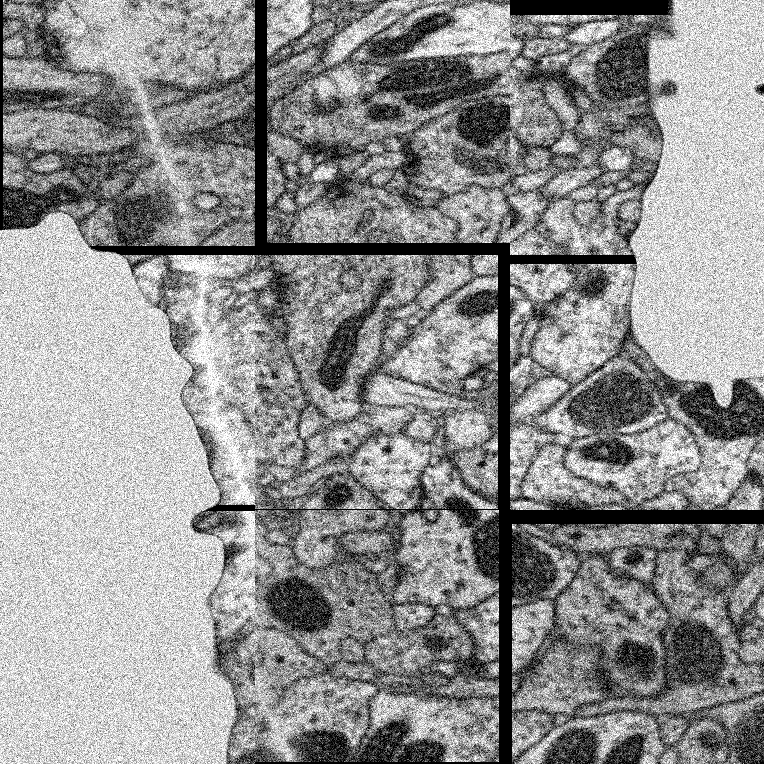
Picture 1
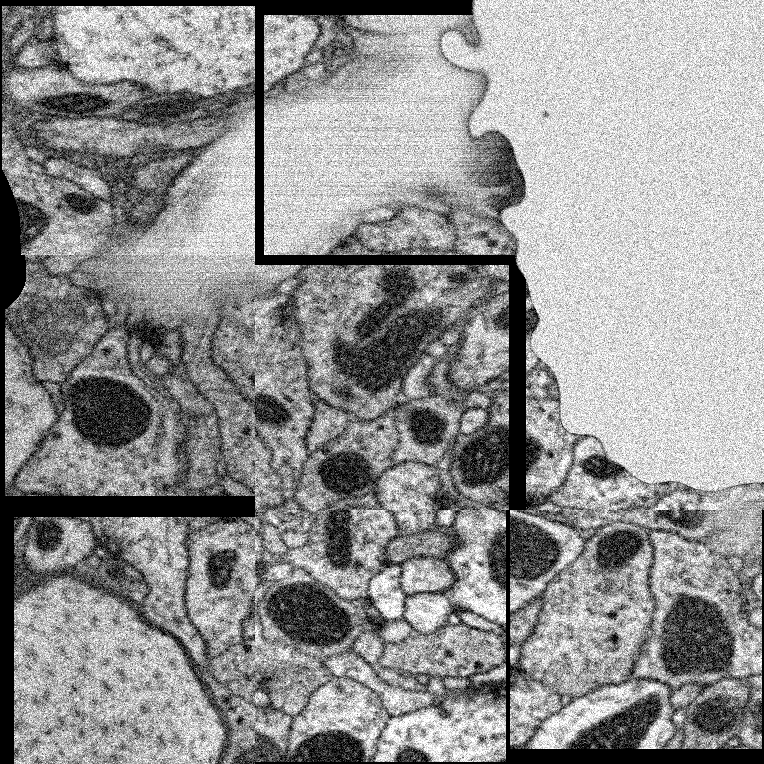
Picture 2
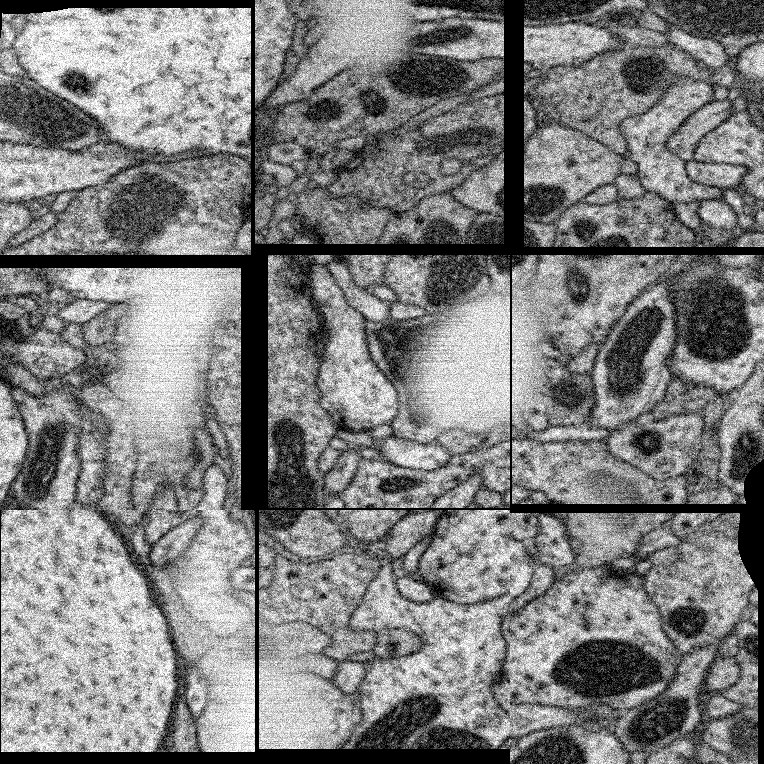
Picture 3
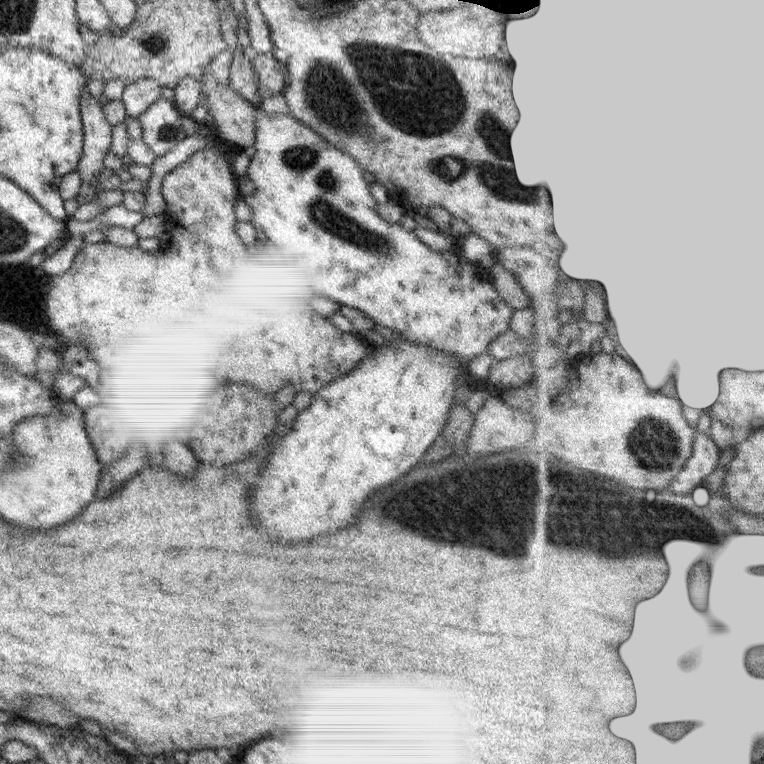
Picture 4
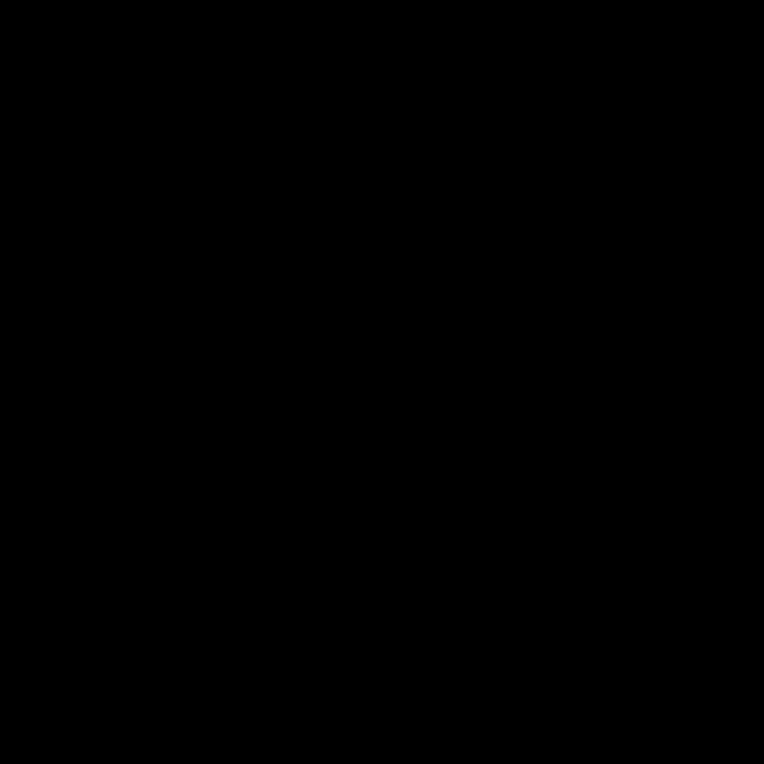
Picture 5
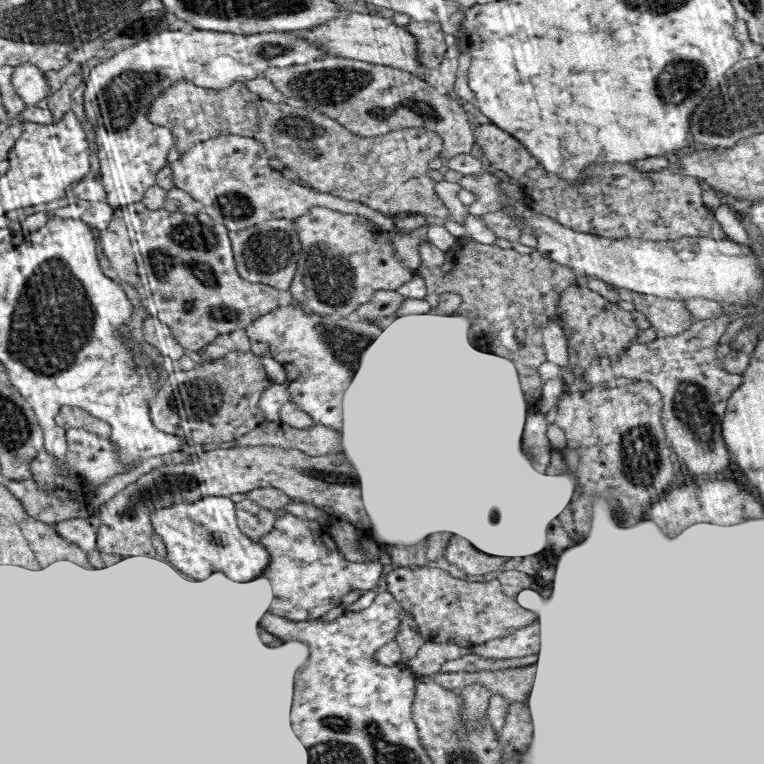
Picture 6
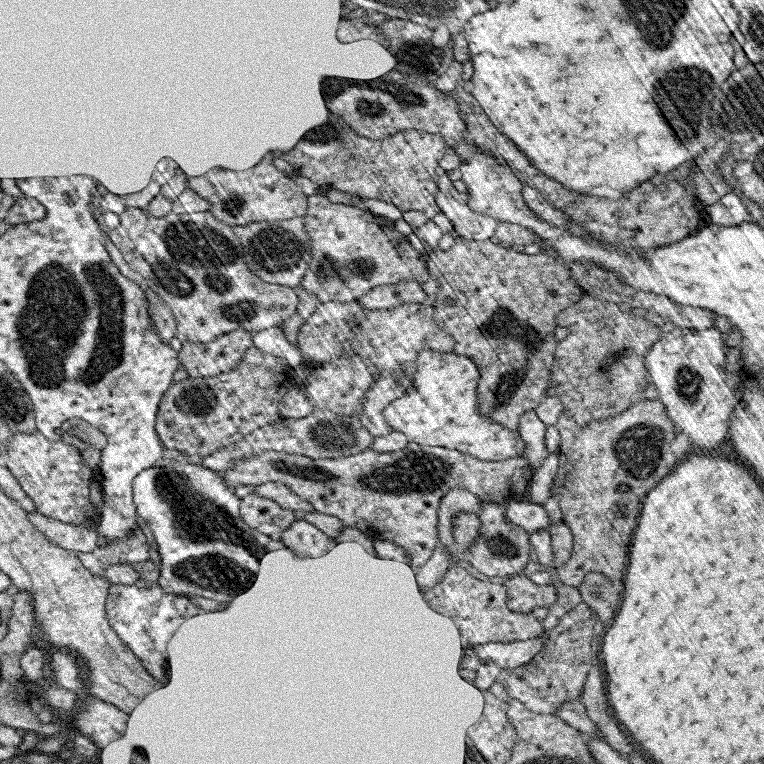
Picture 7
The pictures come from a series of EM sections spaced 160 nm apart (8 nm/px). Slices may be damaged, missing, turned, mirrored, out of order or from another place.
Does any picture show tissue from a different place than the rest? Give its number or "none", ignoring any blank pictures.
4

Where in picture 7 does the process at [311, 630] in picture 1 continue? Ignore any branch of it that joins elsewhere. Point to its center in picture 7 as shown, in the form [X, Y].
[462, 612]

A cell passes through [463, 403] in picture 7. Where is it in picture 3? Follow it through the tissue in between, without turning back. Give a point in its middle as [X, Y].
[359, 396]

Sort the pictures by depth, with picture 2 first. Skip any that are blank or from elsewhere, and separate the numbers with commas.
2, 1, 3, 6, 7

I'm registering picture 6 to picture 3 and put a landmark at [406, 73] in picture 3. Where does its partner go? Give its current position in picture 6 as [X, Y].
[351, 84]

